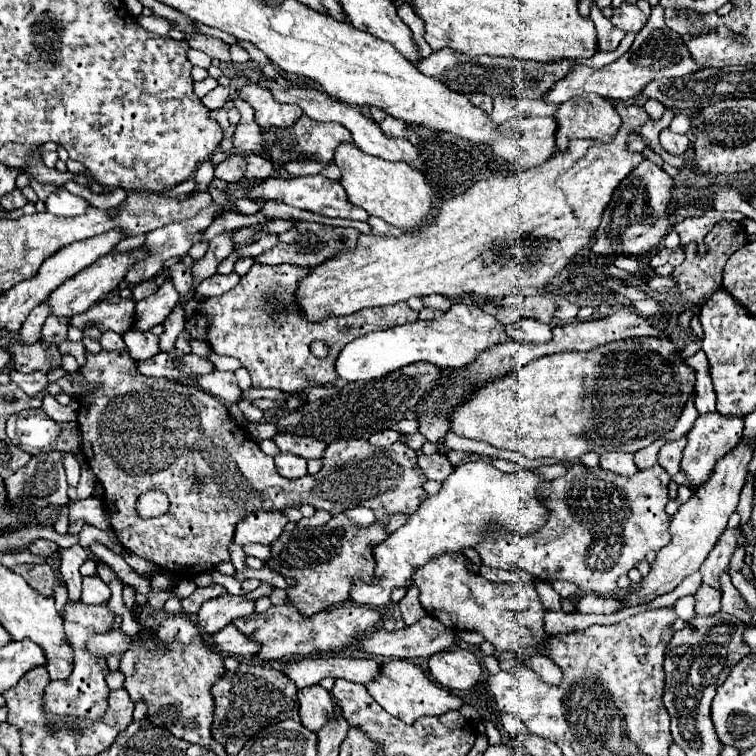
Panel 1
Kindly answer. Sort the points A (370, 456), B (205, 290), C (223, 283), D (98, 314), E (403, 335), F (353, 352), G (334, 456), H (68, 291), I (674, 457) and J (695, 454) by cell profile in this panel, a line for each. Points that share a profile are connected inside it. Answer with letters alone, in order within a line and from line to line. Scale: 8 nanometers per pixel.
A G
B C
D
E F
H
I
J

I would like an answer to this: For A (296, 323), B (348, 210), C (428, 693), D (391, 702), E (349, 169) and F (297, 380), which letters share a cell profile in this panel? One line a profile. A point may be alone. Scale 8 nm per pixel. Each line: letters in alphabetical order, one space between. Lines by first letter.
A F
B
C D
E

